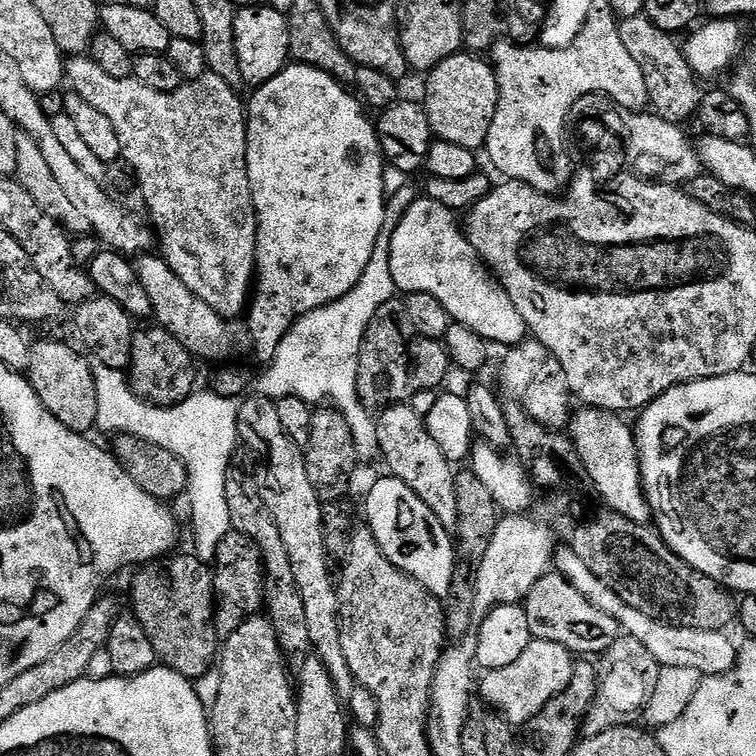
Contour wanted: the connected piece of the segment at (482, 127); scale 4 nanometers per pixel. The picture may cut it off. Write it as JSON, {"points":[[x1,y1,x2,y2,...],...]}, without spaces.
{"points":[[457,54,446,58,438,67,427,73,422,103,430,118,435,139,454,142,454,146,466,146,480,150,488,143,490,122,498,110,498,82,496,69,487,59,476,54]]}

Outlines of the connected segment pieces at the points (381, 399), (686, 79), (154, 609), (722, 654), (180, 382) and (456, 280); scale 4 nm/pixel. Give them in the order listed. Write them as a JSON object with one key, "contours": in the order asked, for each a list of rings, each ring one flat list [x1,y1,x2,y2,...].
{"contours":[[[394,298,386,302,386,306,378,306,378,314,374,314,374,318,370,318,370,326,366,326,358,362,358,394,369,410,383,410,390,404,407,404,414,398,414,394,422,394,422,390,439,389,439,384,448,376,448,368,448,349,440,340,420,334,410,322,403,299]],[[646,15,626,18,619,21,619,26,622,42,630,58,642,66,642,78,646,78,651,111,671,124,687,125,687,120,691,116,693,119,700,111,702,87,696,71,684,57,683,47,679,43,676,45,677,37,666,30,658,30,658,26,654,26]],[[169,554,135,569,130,612,136,617,142,630,150,634,157,661,163,667,195,682,212,670,218,660,212,570,195,554,176,555]],[[571,546,556,548,554,568,571,582,574,590,578,590,578,594,582,594,588,602,594,602,594,606,598,606,600,610,610,614,610,618,614,618,614,622,620,624,623,635,638,638,638,642,642,642,642,646,646,646,646,650,650,650,650,654,654,654,654,658,660,663,661,668,686,666,689,670,698,670,701,677,705,677,726,674,736,664,738,644,737,641,734,642,728,637,727,631,711,632,710,630,683,628,677,624,667,624,665,620,650,618,650,614,642,614,642,610,634,610,634,606,626,606,626,602,622,602,622,598,618,598,616,591,609,588,606,582,602,582,602,578,598,578,598,574,593,574,586,567,586,562,582,562,582,558,578,558,578,554,574,554]],[[159,326,151,327,137,327,133,331,132,357,128,363,126,375,138,398,142,398,148,404,157,404,160,408,172,408,197,391,196,367,198,364,188,353,186,346,182,346,182,342,174,338,174,334,170,334]],[[418,198,410,206,410,210,406,210,406,214,392,232,390,242,390,274,394,274,397,289,404,294,425,292,434,295,442,302,442,306,455,323,470,326,470,330,482,334,482,338,493,340,497,346,521,344,529,335,527,326,522,322,522,314,518,314,514,302,510,302,510,294,506,294,506,290,468,241,461,221,459,224,456,220,459,220,457,213,442,206,442,202,434,202,427,198]]]}

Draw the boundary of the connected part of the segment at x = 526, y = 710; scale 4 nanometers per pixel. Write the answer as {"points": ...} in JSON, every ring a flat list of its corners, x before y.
{"points":[[534,638,530,646,522,650,522,655,514,662,510,662,510,666,487,669,481,680,479,677,479,699,481,696,489,709,504,716,513,726,526,725,530,718,537,716,555,696,566,690,566,686,570,684,573,663,573,653,569,652,566,646]]}

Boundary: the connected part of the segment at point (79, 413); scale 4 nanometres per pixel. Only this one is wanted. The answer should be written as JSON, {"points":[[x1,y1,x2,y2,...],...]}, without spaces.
{"points":[[40,340,37,344,35,341,30,347,30,362,26,375,42,406,46,406,46,410,50,410,50,414,54,414,54,418,58,418,62,426,88,434,96,428,98,390,94,386,91,363,77,352,70,345,59,344,56,340]]}

